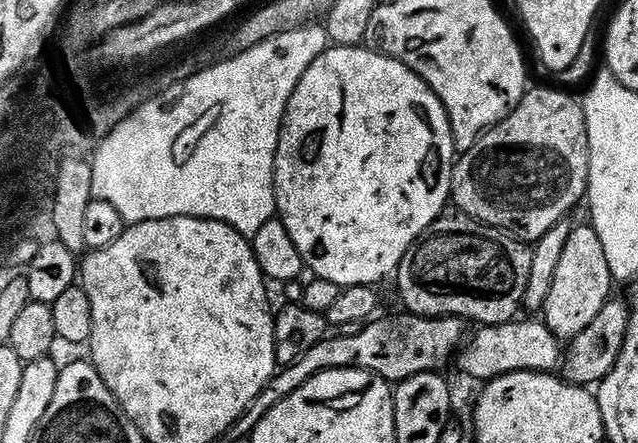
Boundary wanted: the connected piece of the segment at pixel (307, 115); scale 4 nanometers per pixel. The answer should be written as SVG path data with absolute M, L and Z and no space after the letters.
M334 46L317 57L315 64L303 72L303 80L295 88L289 106L285 109L285 122L281 126L281 139L277 145L277 159L273 165L273 187L277 193L277 214L285 225L301 261L310 275L327 280L339 287L376 287L385 277L396 275L403 256L417 242L418 238L446 213L445 202L451 198L451 182L448 177L441 178L441 162L433 149L437 142L453 138L453 126L449 122L443 104L435 96L433 89L411 68L399 60L379 54L375 50L359 46Z

